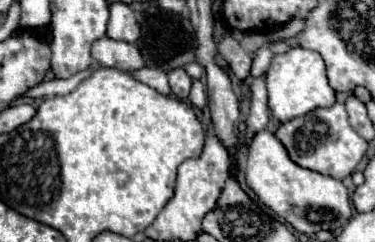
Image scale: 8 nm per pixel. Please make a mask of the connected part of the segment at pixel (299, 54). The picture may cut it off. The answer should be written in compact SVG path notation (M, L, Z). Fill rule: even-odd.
M292 47L282 55L274 55L270 69L266 73L266 89L268 107L280 123L290 121L294 117L302 117L312 109L334 105L334 89L328 85L326 67L320 53L304 47Z

